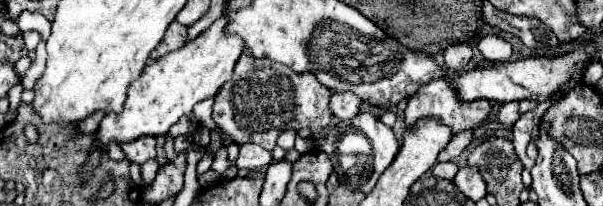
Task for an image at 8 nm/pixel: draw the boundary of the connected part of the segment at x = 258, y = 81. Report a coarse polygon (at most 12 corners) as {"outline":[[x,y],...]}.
{"outline":[[243,52],[213,120],[237,144],[331,122],[315,74]]}

